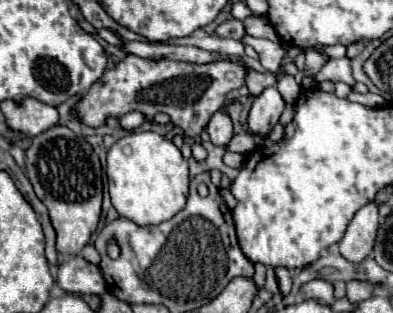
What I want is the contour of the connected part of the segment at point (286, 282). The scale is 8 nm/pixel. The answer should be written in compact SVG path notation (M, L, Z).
M274 268L276 270L276 280L278 280L278 288L282 292L282 296L288 296L292 288L292 276L286 268Z

